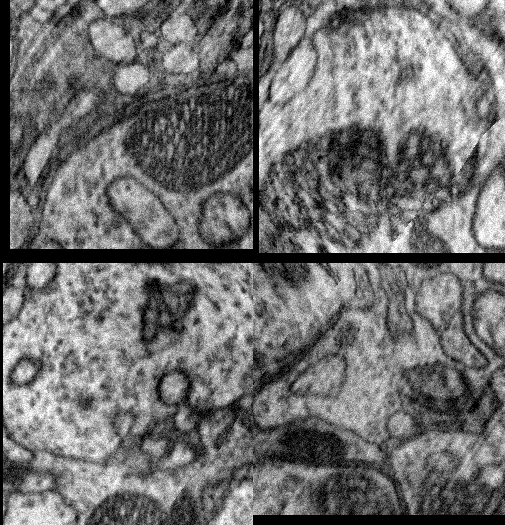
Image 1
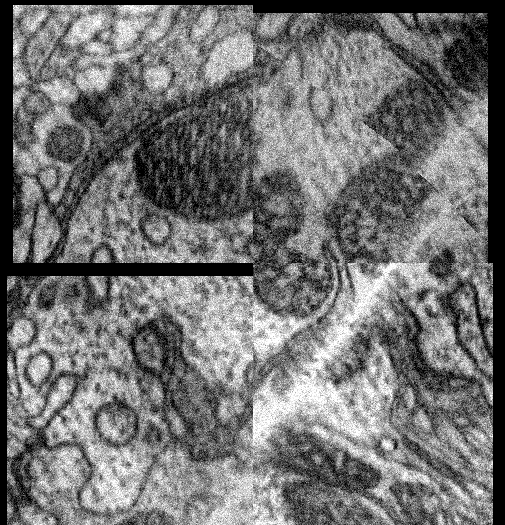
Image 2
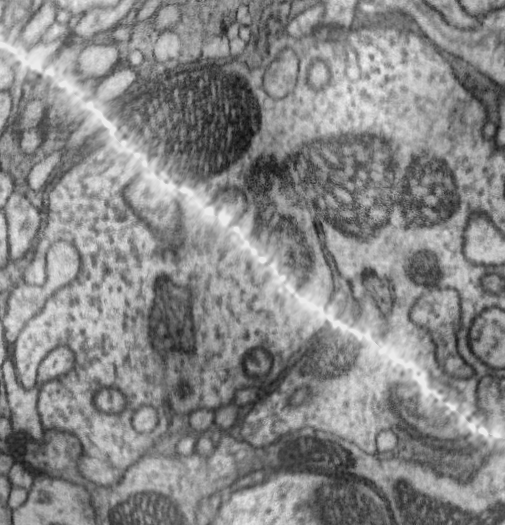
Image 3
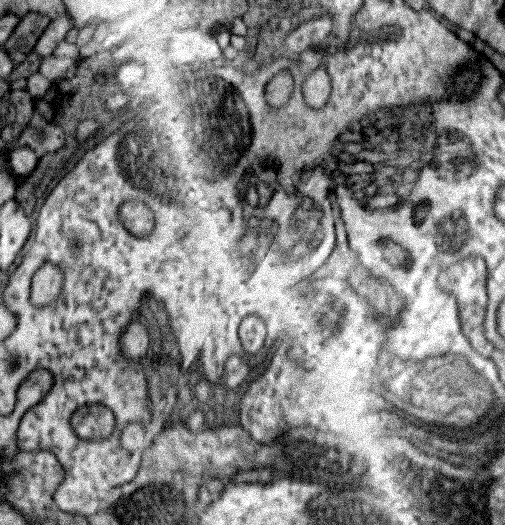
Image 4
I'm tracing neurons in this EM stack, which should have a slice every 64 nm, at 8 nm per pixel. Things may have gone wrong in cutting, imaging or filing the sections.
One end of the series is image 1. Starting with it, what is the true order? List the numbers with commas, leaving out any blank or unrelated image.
1, 3, 4, 2

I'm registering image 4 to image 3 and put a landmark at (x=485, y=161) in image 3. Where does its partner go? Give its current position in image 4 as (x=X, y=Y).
(x=501, y=122)

